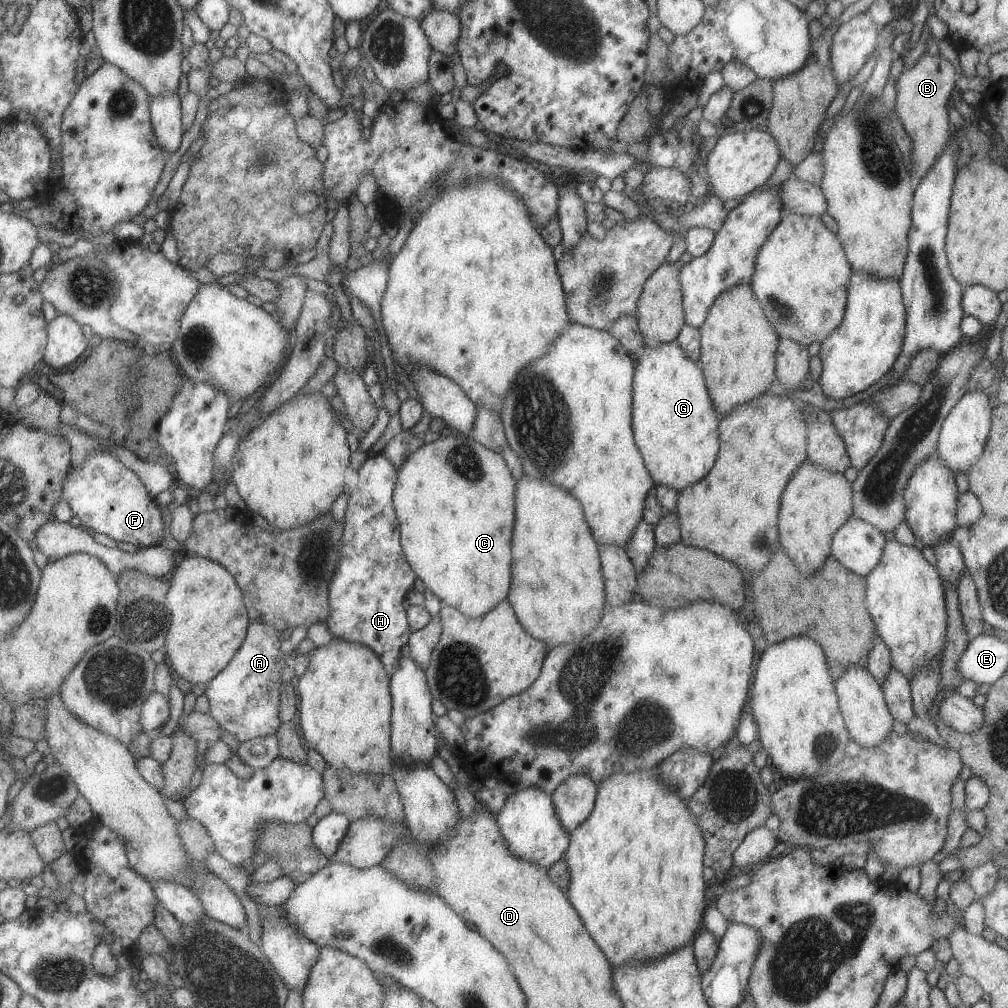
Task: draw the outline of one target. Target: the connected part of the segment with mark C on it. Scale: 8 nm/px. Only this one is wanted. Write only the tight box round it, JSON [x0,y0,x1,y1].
[393,433,516,618]

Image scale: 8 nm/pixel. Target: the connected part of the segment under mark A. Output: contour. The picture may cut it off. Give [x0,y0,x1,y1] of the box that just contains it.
[205,620,292,742]

